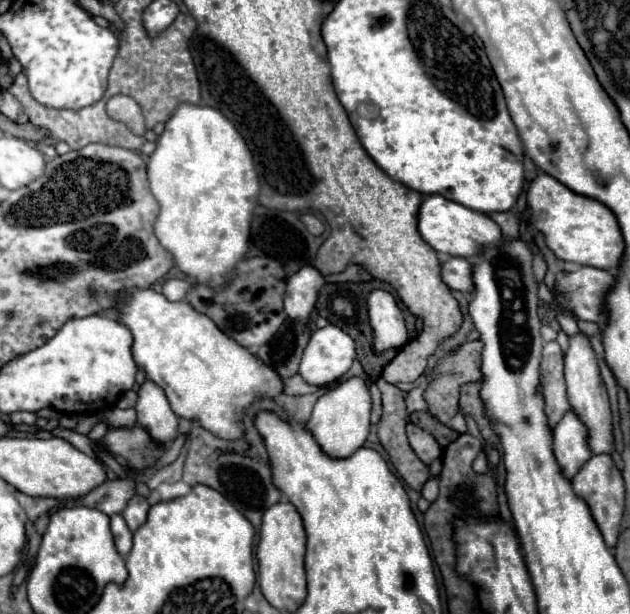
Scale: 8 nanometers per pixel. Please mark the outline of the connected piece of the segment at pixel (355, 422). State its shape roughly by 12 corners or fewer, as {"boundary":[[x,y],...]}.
{"boundary":[[341,381],[313,407],[307,429],[331,457],[369,435],[371,393]]}

